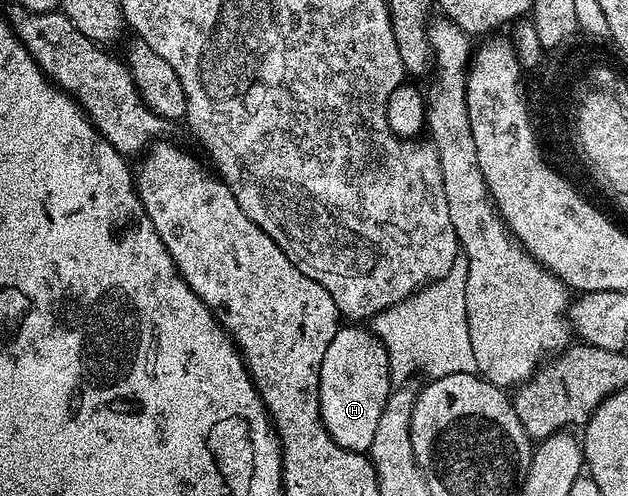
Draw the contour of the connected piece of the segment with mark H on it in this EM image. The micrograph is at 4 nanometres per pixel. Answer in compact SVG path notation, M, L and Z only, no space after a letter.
M340 325L337 336L329 340L325 360L321 360L319 399L321 420L329 436L333 436L341 448L367 452L373 444L373 435L381 421L381 412L385 412L393 383L385 344L381 344L374 329L367 327L366 330L363 326L366 325Z

